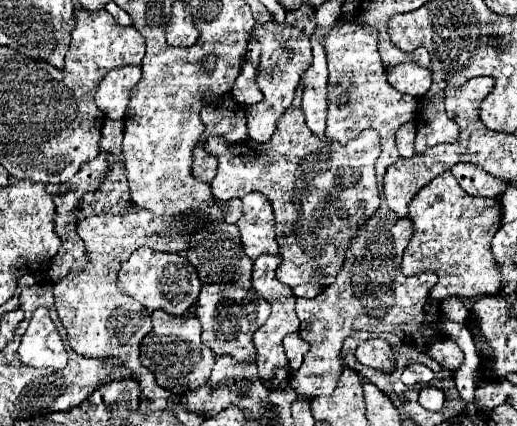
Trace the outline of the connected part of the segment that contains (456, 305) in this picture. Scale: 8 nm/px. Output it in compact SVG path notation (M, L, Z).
M447 298L447 300L443 300L441 302L441 310L443 310L443 314L449 318L449 320L453 320L453 322L465 322L467 320L467 308L465 308L465 304L461 302L461 298Z

